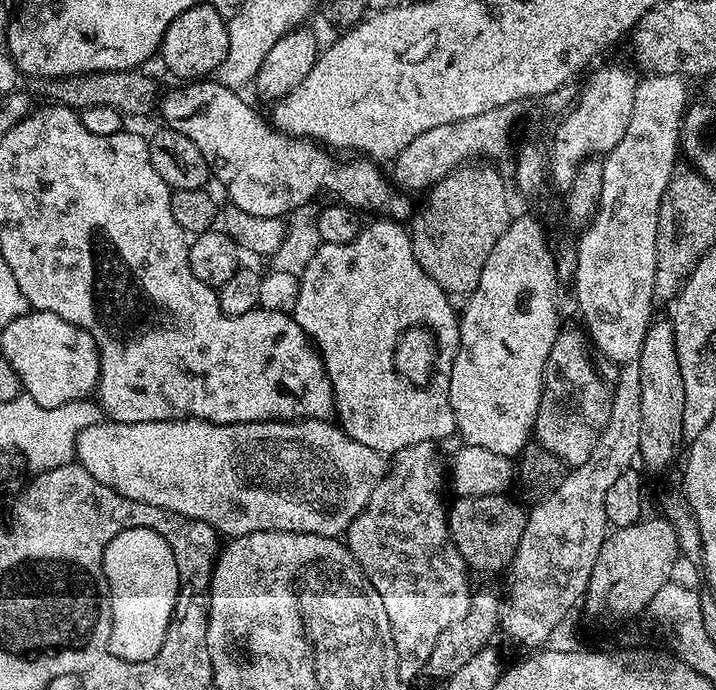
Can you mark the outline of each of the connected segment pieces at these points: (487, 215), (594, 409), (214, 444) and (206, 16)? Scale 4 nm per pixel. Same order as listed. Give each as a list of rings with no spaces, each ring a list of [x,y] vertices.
[[[472,162],[455,168],[446,178],[427,189],[423,197],[424,205],[415,209],[410,220],[412,253],[418,266],[422,266],[422,270],[426,270],[426,274],[430,274],[434,282],[438,282],[446,300],[457,310],[462,310],[473,297],[474,290],[478,290],[486,258],[490,257],[494,244],[506,232],[514,217],[514,211],[508,205],[508,188],[496,168],[499,167],[488,162]]]
[[[579,327],[566,328],[557,331],[554,346],[546,358],[544,389],[536,415],[534,436],[564,465],[575,466],[586,462],[586,458],[594,454],[594,446],[598,446],[598,438],[602,438],[602,430],[606,430],[606,422],[610,418],[612,394],[609,385],[596,371],[589,337]]]
[[[177,418],[133,424],[101,422],[86,426],[82,434],[78,434],[75,459],[97,482],[113,488],[118,494],[143,504],[158,506],[162,510],[191,520],[206,522],[210,527],[215,528],[221,537],[228,536],[227,538],[255,532],[309,532],[311,536],[339,537],[347,533],[354,518],[358,518],[358,514],[368,507],[369,495],[376,489],[376,483],[385,474],[385,469],[380,468],[381,453],[372,452],[370,446],[362,446],[362,442],[354,442],[354,438],[345,434],[343,428],[328,420],[259,420],[249,424],[212,424],[209,420]]]
[[[197,2],[193,8],[186,10],[182,14],[178,14],[178,18],[174,18],[174,22],[170,22],[170,26],[164,32],[164,37],[158,49],[158,55],[165,60],[169,73],[177,76],[180,82],[195,82],[211,77],[215,68],[223,69],[225,60],[230,46],[230,38],[228,37],[228,26],[225,17],[220,17],[220,12],[216,8],[204,2]]]

